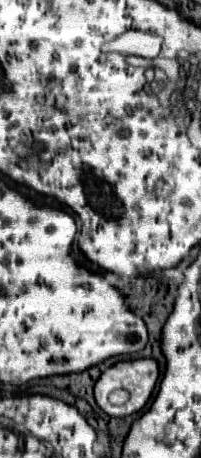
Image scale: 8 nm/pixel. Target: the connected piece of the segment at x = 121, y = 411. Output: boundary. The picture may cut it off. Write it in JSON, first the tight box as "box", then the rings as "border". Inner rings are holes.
{"box":[94,358,160,418],"border":[[[154,358],[120,360],[98,378],[98,382],[94,386],[96,404],[114,418],[130,416],[130,414],[142,410],[142,406],[148,402],[158,376],[160,376],[160,364]],[[118,388],[126,388],[130,392],[128,402],[122,406],[114,406],[108,402],[110,392],[114,392]]]}

